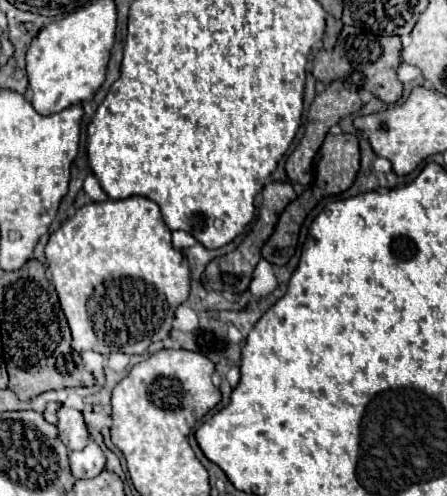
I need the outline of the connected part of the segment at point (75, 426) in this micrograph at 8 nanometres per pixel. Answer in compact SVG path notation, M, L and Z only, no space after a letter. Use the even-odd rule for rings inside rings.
M62 406L58 410L58 424L56 424L56 428L58 428L60 442L68 450L82 450L88 444L88 440L90 440L90 434L88 434L86 424L82 420L82 414L78 410Z

